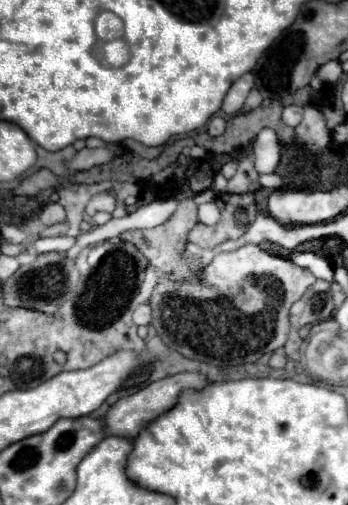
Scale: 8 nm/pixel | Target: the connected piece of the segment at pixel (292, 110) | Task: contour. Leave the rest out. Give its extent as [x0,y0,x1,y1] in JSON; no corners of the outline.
[282,105,302,127]

